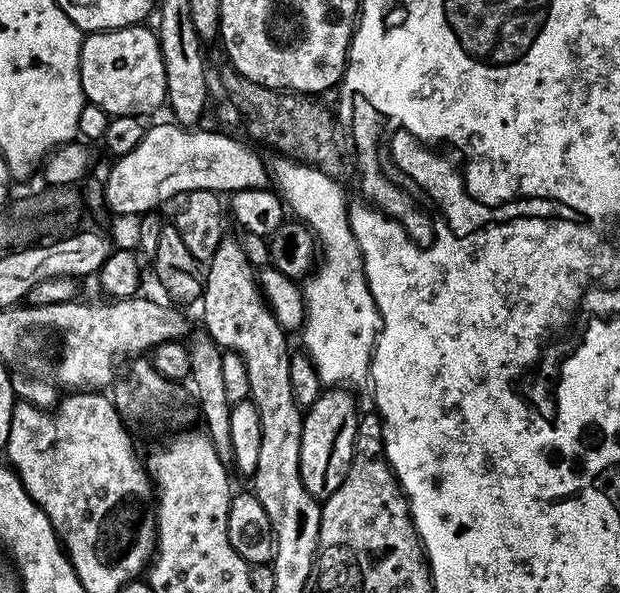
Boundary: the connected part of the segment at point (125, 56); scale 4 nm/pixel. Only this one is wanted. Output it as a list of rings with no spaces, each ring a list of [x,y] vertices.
[[[145,25],[124,26],[120,30],[103,30],[85,35],[82,56],[78,60],[78,71],[82,77],[82,92],[85,101],[105,110],[107,115],[143,116],[149,110],[166,102],[166,69],[162,59],[159,38],[153,29],[145,30]]]

